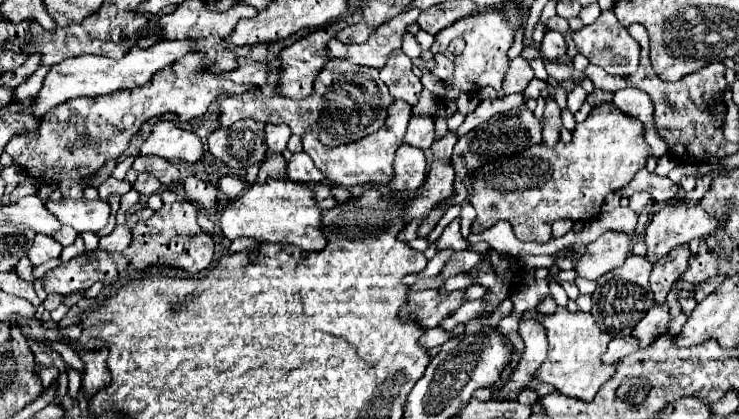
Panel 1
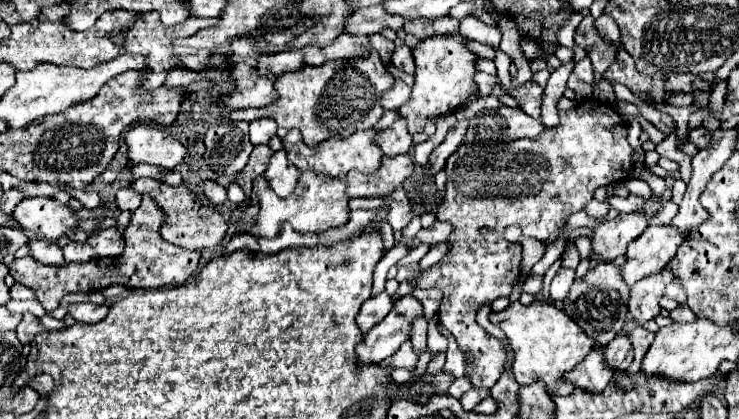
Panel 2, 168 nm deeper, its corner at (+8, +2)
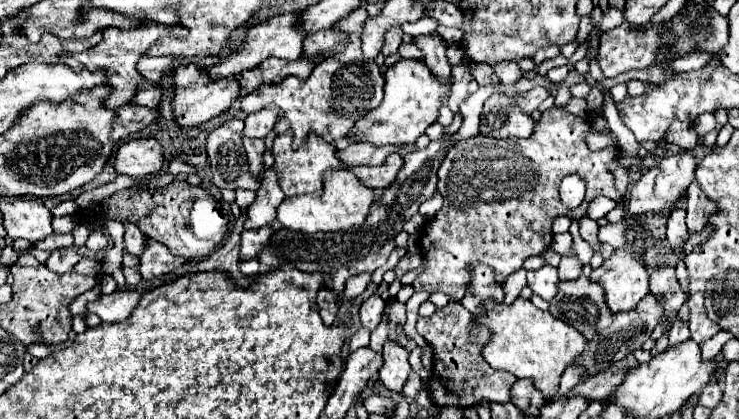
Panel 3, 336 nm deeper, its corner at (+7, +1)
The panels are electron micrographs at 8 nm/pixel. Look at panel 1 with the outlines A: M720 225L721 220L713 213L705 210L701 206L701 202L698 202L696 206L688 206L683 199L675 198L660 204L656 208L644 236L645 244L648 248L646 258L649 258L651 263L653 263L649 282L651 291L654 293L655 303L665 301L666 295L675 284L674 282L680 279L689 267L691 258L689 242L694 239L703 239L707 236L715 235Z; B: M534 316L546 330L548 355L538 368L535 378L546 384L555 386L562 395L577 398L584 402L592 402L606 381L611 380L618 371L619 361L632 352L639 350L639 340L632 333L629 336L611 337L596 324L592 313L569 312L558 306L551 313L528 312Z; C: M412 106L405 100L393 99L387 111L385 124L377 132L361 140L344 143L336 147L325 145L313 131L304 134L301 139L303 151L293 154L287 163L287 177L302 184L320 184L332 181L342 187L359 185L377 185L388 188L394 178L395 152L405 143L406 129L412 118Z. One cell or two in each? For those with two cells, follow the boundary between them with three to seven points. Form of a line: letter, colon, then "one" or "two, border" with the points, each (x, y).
A: two, border (688, 244), (676, 244), (653, 263)
B: two, border (613, 337), (607, 343), (607, 348), (601, 358), (609, 363), (618, 362)
C: two, border (303, 151), (325, 175), (327, 181)

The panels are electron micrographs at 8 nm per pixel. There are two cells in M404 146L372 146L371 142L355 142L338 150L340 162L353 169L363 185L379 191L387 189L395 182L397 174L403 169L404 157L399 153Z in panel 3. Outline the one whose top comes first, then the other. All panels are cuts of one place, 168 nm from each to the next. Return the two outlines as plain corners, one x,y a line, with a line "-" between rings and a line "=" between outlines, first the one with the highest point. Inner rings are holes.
355,142
349,147
338,150
340,162
345,162
349,168
356,166
373,165
378,166
385,163
388,155
401,153
404,146
372,146
371,142
=
392,153
388,155
385,163
378,166
362,165
353,168
357,179
363,183
363,185
379,191
379,189
387,189
391,187
391,184
395,182
397,174
403,169
405,164
404,157
401,157
399,153

